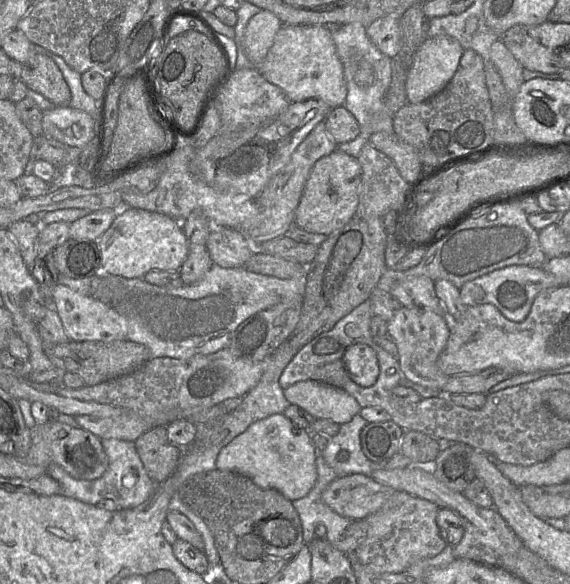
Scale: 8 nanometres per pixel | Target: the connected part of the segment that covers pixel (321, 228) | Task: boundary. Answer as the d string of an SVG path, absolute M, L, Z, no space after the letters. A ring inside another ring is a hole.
M338 149L316 161L305 184L294 215L294 225L316 234L331 235L343 228L354 216L358 206L358 186L361 182L362 169L357 158Z

